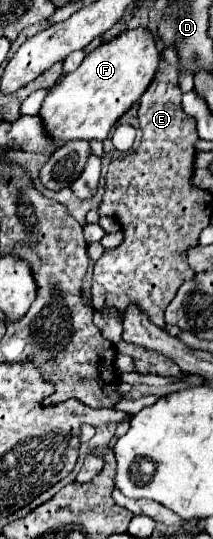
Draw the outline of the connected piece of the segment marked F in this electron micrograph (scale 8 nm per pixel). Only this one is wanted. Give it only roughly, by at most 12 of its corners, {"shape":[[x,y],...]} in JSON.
{"shape":[[146,28],[100,44],[46,94],[54,142],[104,142],[160,54]]}

